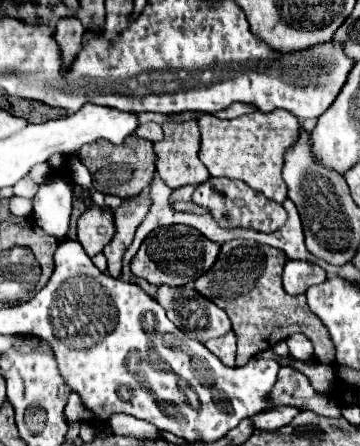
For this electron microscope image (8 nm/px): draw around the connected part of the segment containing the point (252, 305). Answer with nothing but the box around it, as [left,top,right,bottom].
[194,240,334,366]

